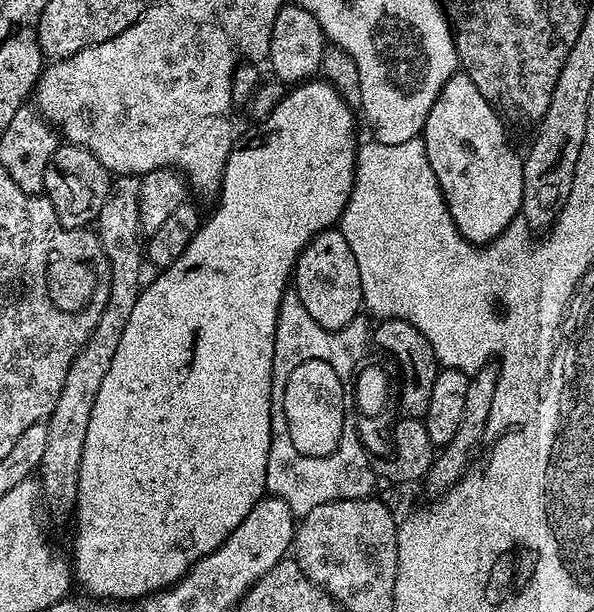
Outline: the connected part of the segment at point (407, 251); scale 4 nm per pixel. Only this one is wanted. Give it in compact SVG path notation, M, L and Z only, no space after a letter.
M420 137L410 139L406 143L394 143L393 145L387 145L386 143L382 143L381 141L369 139L369 141L361 147L361 149L359 146L359 148L355 150L352 189L348 192L348 201L344 205L344 211L340 214L338 218L338 230L340 231L341 235L345 237L346 242L349 243L350 250L354 253L354 259L357 260L358 275L360 276L359 294L362 298L362 305L365 310L367 310L368 308L369 311L372 312L374 316L376 316L376 319L392 318L394 320L404 320L406 323L415 327L428 341L429 347L432 348L433 352L435 353L435 358L441 366L450 369L461 369L460 359L462 357L464 357L464 361L468 361L468 365L476 365L476 361L480 361L480 357L484 357L484 353L488 353L488 350L483 350L483 346L480 345L480 341L484 341L484 337L487 336L487 330L488 328L490 328L492 315L497 311L492 308L492 281L496 281L496 277L492 277L492 261L488 261L488 257L484 257L484 247L481 247L479 244L466 240L466 238L464 238L463 235L461 235L458 231L458 227L454 223L454 219L452 218L452 216L450 215L450 211L448 210L448 203L444 199L444 194L440 192L440 187L436 183L436 176L434 175L434 171L430 167L430 163L428 162L428 156L424 153L424 143Z

